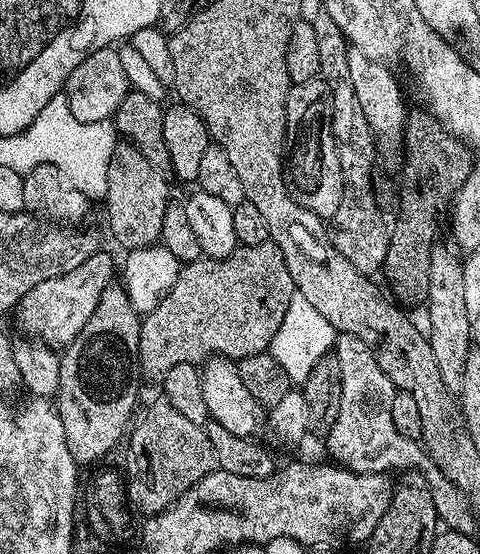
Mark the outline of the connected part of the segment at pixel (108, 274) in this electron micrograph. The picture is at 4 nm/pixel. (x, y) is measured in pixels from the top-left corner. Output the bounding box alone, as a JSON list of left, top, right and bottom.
[17,250,117,350]

